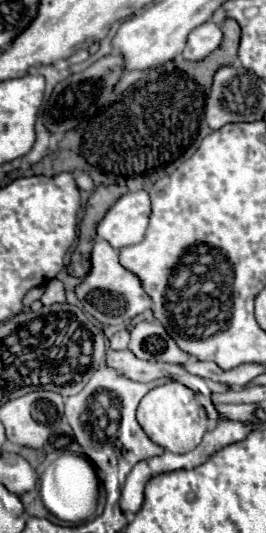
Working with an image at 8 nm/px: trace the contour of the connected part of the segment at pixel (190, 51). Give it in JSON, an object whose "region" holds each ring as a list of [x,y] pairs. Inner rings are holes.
{"region":[[[208,20],[190,32],[182,56],[192,62],[204,60],[210,52],[214,52],[220,46],[220,40],[222,40],[220,26],[216,26],[212,20]]]}

